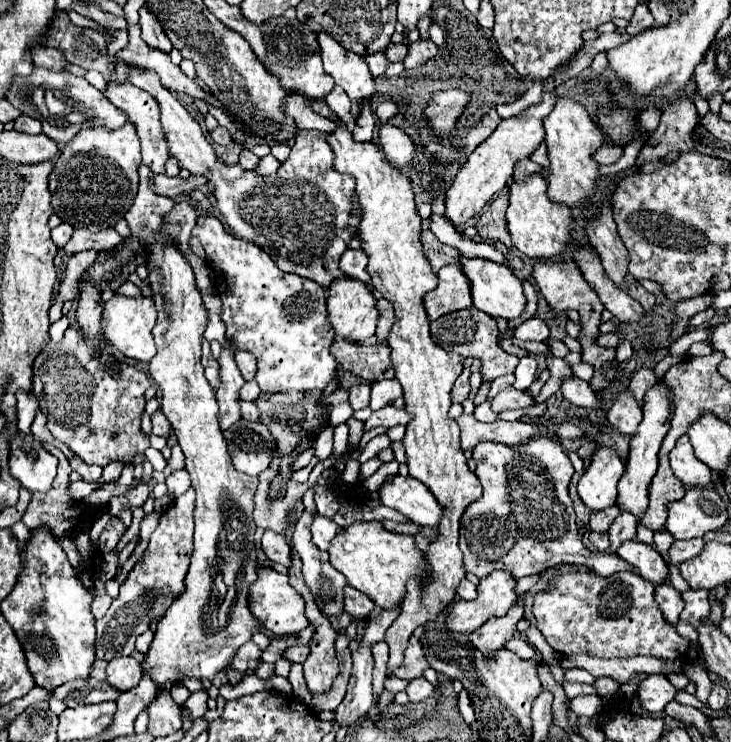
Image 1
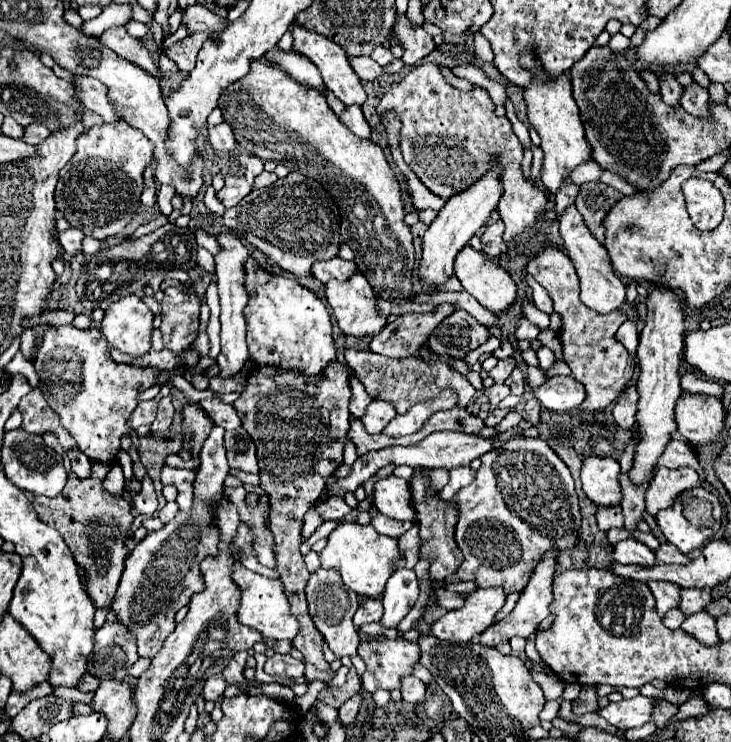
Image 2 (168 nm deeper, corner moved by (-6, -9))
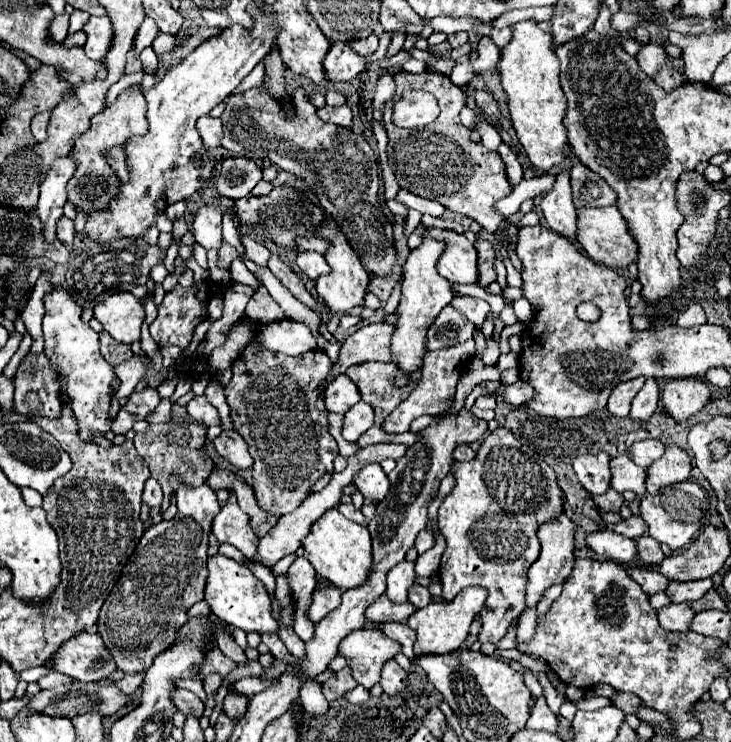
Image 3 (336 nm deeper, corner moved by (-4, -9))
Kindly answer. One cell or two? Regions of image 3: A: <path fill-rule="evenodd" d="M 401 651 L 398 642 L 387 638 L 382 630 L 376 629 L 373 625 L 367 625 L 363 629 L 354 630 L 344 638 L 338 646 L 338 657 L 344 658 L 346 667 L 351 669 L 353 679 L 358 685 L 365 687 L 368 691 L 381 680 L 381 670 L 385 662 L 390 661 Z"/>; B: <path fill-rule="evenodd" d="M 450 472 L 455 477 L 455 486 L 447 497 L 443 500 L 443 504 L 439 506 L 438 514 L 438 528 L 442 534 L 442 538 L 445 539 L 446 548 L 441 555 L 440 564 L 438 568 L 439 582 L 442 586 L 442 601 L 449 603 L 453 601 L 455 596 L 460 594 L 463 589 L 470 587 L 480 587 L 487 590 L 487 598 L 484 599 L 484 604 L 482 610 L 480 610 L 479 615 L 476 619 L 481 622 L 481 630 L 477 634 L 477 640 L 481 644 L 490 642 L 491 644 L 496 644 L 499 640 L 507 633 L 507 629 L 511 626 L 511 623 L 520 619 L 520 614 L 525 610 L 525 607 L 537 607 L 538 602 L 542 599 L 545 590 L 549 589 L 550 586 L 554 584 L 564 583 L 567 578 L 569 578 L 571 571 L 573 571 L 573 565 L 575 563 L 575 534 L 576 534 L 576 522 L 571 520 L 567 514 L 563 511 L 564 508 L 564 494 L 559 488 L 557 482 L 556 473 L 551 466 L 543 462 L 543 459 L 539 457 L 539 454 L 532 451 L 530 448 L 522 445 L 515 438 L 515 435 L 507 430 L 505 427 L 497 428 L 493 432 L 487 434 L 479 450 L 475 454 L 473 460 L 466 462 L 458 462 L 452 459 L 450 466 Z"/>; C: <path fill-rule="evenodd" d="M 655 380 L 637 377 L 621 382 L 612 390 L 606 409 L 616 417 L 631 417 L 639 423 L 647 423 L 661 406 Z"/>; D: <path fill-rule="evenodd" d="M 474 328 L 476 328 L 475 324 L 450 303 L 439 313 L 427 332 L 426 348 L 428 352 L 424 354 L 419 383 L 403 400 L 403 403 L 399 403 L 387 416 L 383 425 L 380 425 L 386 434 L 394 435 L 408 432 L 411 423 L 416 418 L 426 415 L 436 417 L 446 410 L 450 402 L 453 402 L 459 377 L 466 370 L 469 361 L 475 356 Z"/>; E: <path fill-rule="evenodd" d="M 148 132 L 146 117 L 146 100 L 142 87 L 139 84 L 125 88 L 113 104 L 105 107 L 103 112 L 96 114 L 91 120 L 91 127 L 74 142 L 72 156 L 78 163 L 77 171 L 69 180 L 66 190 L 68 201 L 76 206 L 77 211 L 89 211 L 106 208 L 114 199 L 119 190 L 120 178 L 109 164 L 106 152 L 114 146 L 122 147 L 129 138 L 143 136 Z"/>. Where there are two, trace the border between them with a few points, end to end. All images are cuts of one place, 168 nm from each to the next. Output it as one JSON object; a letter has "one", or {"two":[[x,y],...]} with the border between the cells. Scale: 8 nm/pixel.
{"A":"one","B":{"two":[[562,511],[536,529],[539,552],[527,570],[526,606]]},"C":{"two":[[645,379],[631,401],[629,416]]},"D":{"two":[[472,337],[455,345],[428,351]]},"E":"one"}

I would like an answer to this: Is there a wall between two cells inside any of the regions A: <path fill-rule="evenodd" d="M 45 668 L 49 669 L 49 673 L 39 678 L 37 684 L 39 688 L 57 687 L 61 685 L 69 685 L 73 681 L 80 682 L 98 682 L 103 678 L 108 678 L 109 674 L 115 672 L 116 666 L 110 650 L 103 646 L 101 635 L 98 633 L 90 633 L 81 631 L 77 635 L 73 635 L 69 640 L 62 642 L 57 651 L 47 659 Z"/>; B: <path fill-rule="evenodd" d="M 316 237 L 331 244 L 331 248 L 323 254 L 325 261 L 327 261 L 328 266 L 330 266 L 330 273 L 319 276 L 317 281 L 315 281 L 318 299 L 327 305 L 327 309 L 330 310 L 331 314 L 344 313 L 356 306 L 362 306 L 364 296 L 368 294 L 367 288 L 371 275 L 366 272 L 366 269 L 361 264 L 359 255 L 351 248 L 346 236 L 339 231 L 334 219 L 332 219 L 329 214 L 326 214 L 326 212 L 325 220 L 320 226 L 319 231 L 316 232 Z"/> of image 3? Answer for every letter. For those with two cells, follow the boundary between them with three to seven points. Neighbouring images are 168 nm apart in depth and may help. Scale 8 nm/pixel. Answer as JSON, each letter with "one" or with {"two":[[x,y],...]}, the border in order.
{"A":{"two":[[49,671],[59,671],[74,680]]},"B":"one"}

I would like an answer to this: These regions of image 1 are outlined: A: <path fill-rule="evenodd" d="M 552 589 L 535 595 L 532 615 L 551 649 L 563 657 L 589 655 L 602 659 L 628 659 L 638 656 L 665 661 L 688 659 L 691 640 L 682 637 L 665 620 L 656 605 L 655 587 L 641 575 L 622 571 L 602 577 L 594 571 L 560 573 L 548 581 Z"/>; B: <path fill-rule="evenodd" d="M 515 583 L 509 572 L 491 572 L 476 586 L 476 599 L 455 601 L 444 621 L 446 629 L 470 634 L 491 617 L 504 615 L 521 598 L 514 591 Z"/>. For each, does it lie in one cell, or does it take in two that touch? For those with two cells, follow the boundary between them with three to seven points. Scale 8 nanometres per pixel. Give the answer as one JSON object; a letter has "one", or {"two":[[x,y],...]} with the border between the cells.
{"A":"one","B":"one"}

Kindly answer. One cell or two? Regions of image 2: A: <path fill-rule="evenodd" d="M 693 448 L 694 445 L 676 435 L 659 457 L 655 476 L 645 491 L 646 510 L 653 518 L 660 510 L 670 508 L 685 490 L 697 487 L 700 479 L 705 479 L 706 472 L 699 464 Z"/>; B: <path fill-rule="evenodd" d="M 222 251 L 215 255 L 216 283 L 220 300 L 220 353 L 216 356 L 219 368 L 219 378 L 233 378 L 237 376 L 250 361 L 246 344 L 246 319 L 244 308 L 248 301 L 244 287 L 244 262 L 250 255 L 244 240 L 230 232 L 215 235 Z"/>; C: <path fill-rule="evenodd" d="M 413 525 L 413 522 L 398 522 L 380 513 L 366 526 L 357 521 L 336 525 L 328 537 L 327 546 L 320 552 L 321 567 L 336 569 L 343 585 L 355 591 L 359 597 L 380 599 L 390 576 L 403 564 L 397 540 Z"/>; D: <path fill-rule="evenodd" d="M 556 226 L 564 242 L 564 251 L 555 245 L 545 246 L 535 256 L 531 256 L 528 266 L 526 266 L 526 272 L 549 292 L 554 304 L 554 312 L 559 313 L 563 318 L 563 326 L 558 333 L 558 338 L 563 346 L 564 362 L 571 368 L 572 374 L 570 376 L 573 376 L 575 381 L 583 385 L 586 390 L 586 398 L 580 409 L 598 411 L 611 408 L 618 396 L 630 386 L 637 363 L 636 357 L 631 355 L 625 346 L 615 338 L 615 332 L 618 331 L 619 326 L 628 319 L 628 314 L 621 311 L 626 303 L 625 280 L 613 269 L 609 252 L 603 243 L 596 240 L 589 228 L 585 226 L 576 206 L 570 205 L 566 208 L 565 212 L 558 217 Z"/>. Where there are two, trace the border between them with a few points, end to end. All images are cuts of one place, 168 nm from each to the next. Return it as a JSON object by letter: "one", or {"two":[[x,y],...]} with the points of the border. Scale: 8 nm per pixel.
{"A":{"two":[[657,467],[666,466],[676,469],[688,466],[700,478]]},"B":"one","C":{"two":[[372,523],[371,525],[380,533],[397,538]]},"D":{"two":[[565,250],[579,280],[580,300],[599,313],[617,309],[620,311]]}}

